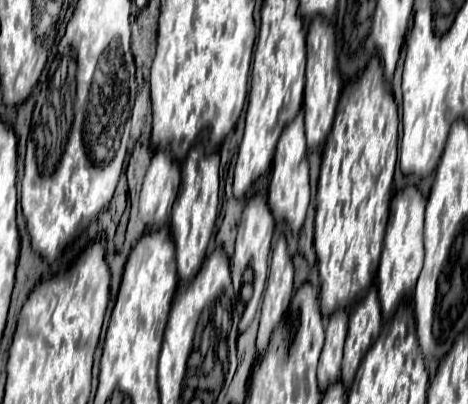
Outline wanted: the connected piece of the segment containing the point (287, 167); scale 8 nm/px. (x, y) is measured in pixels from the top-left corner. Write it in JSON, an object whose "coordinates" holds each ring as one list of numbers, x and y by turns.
{"coordinates":[[298,111,292,123,288,123,278,139,274,163,272,163,272,179,268,189,268,205,274,213,274,219,286,221,296,235,302,229,306,209,310,201,310,185,308,185,308,159,306,159,306,137,304,137,304,112]]}

